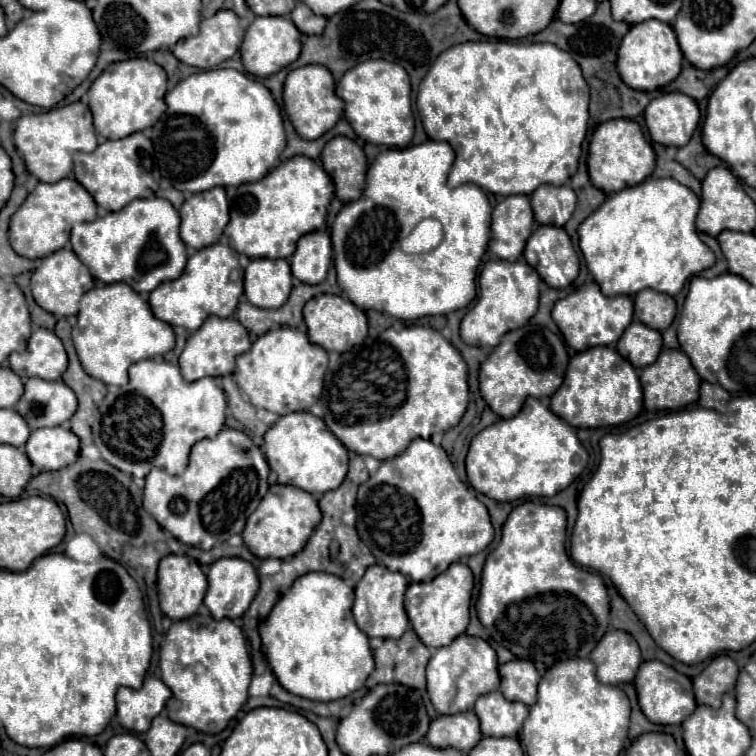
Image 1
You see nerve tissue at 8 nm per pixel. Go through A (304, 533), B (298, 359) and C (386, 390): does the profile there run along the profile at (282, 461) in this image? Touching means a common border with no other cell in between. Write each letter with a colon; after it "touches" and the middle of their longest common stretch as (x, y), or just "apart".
A: touches (299, 488)
B: touches (292, 412)
C: touches (334, 434)

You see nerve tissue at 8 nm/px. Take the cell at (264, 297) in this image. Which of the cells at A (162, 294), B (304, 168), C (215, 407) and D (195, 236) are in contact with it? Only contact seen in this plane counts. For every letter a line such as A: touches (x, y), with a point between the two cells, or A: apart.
A: touches (243, 281)
B: touches (268, 257)
C: apart
D: apart

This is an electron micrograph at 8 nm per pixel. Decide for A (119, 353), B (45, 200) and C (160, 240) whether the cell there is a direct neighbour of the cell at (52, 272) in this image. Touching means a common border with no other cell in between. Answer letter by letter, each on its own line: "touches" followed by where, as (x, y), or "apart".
A: touches (80, 299)
B: touches (54, 251)
C: touches (82, 262)

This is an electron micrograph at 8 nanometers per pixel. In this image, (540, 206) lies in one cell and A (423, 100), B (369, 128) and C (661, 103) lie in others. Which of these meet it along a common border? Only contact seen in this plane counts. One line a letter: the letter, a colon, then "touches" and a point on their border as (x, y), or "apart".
A: touches (548, 184)
B: apart
C: apart

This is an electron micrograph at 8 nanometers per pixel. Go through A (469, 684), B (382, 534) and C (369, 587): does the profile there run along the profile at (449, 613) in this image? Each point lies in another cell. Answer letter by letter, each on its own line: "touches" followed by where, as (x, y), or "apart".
A: touches (450, 643)
B: touches (436, 575)
C: touches (404, 607)

